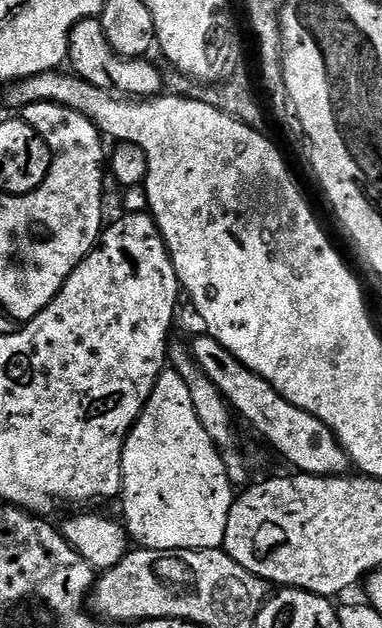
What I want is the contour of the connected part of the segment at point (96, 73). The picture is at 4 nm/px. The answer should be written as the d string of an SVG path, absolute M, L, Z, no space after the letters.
M85 18L72 28L70 33L70 56L68 66L78 77L96 84L96 88L108 90L131 100L145 100L161 95L164 90L164 74L158 71L150 60L123 58L112 48L98 18Z

